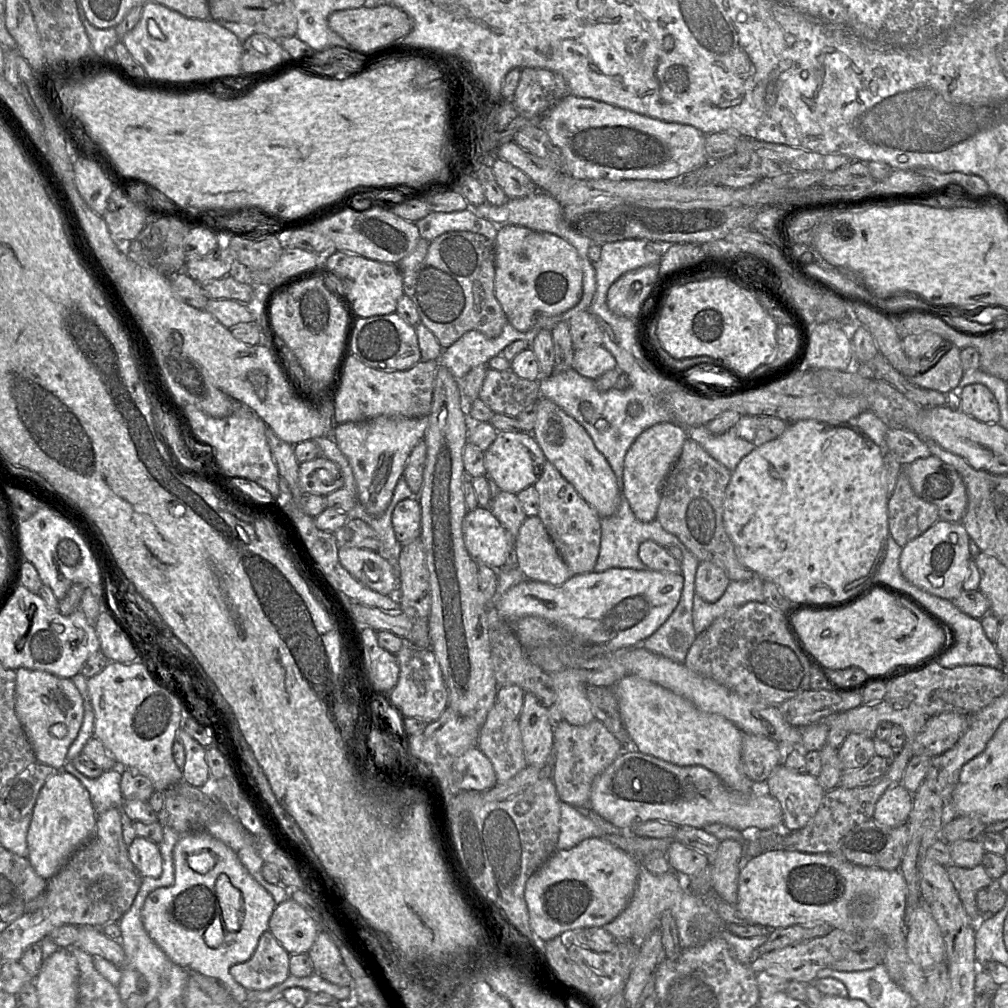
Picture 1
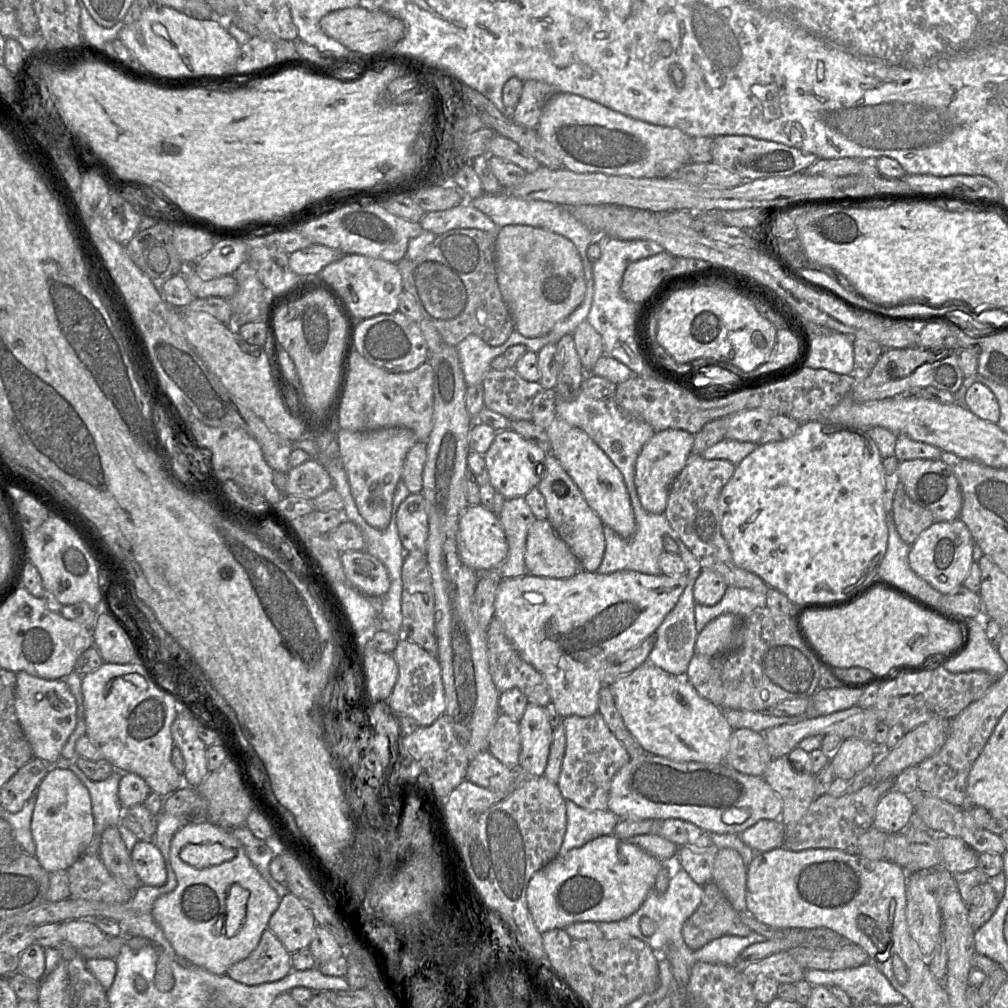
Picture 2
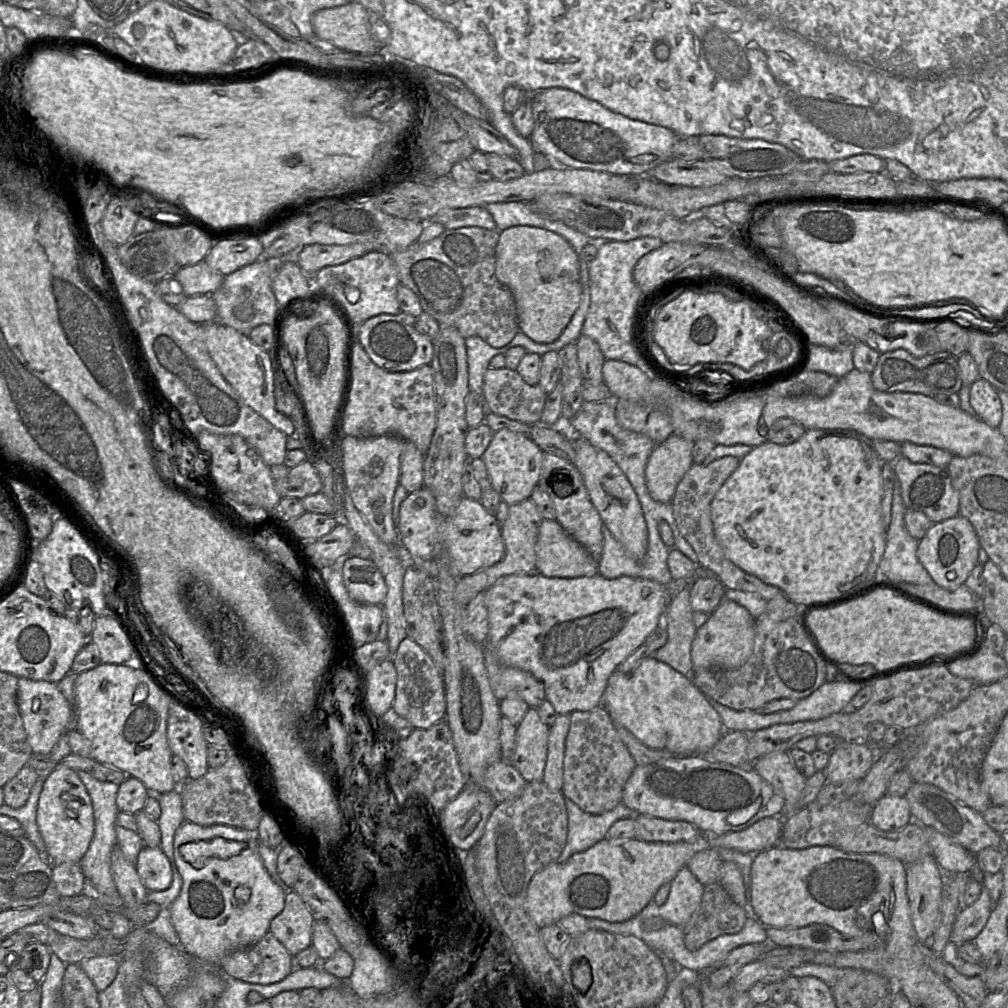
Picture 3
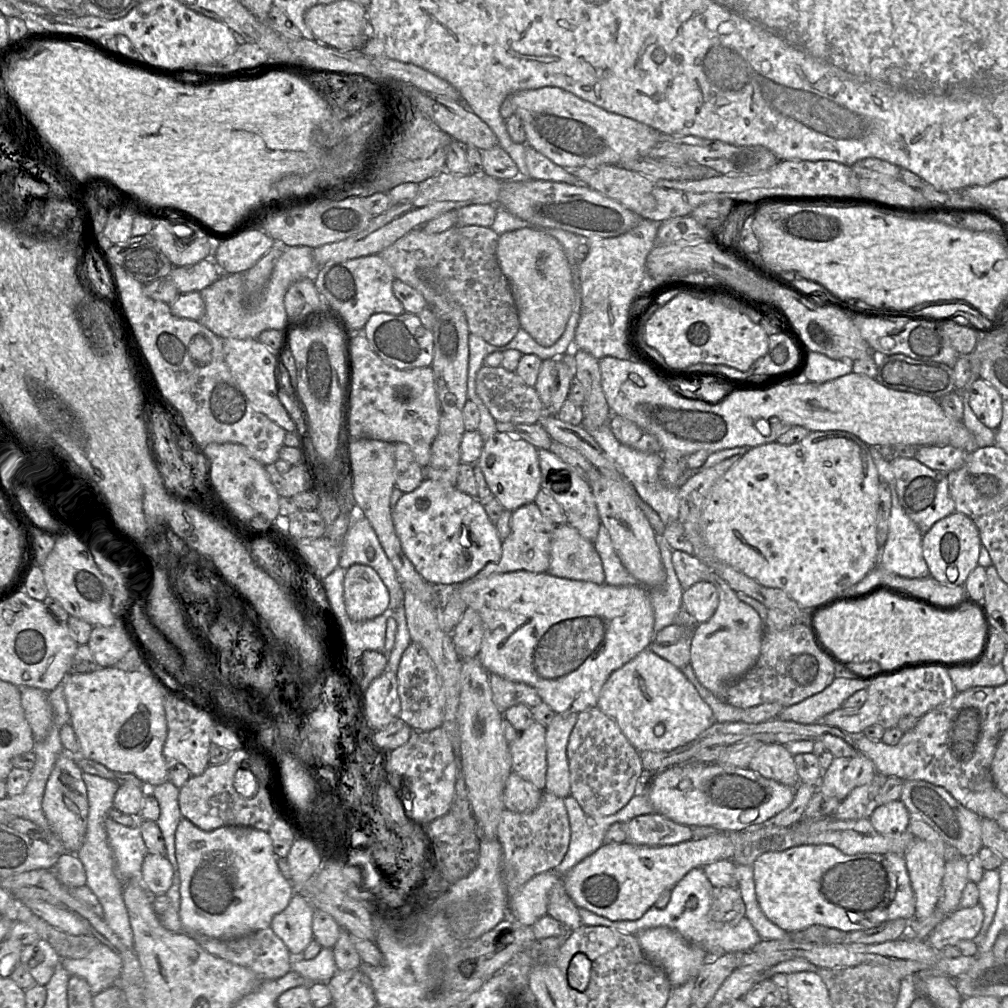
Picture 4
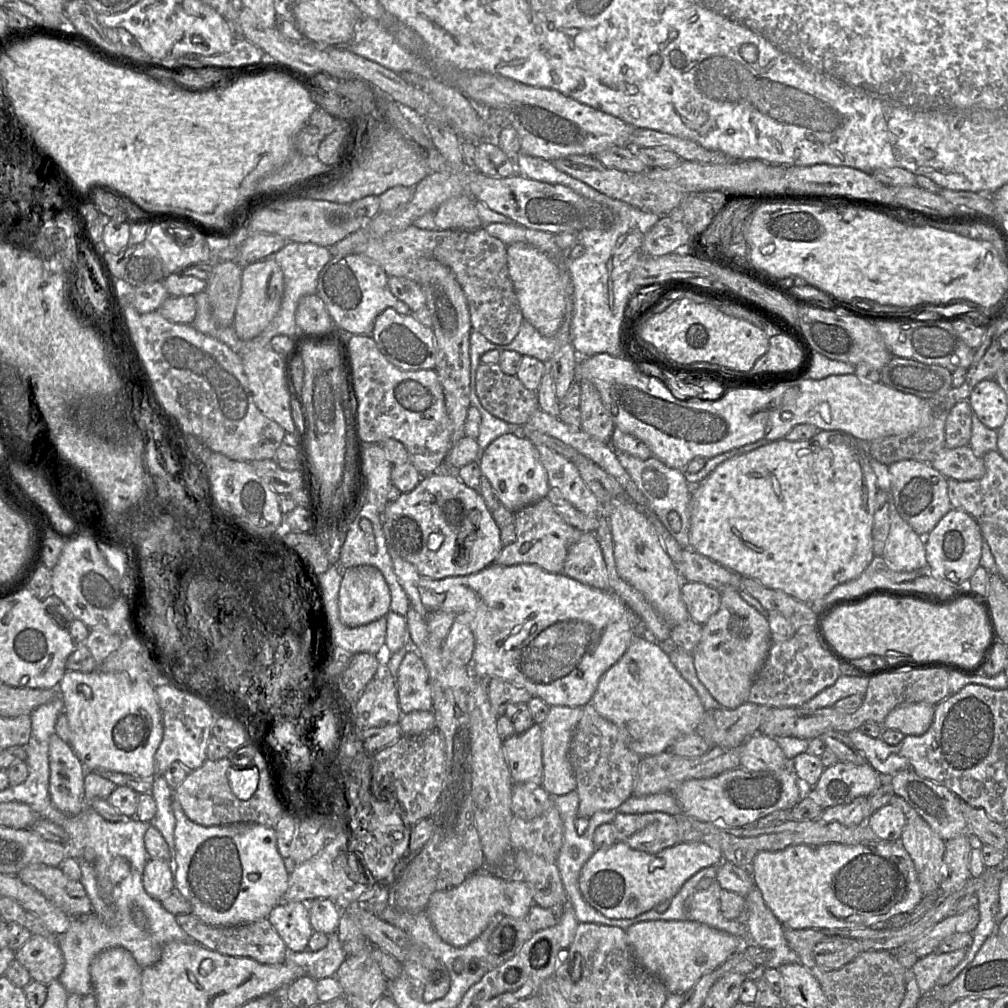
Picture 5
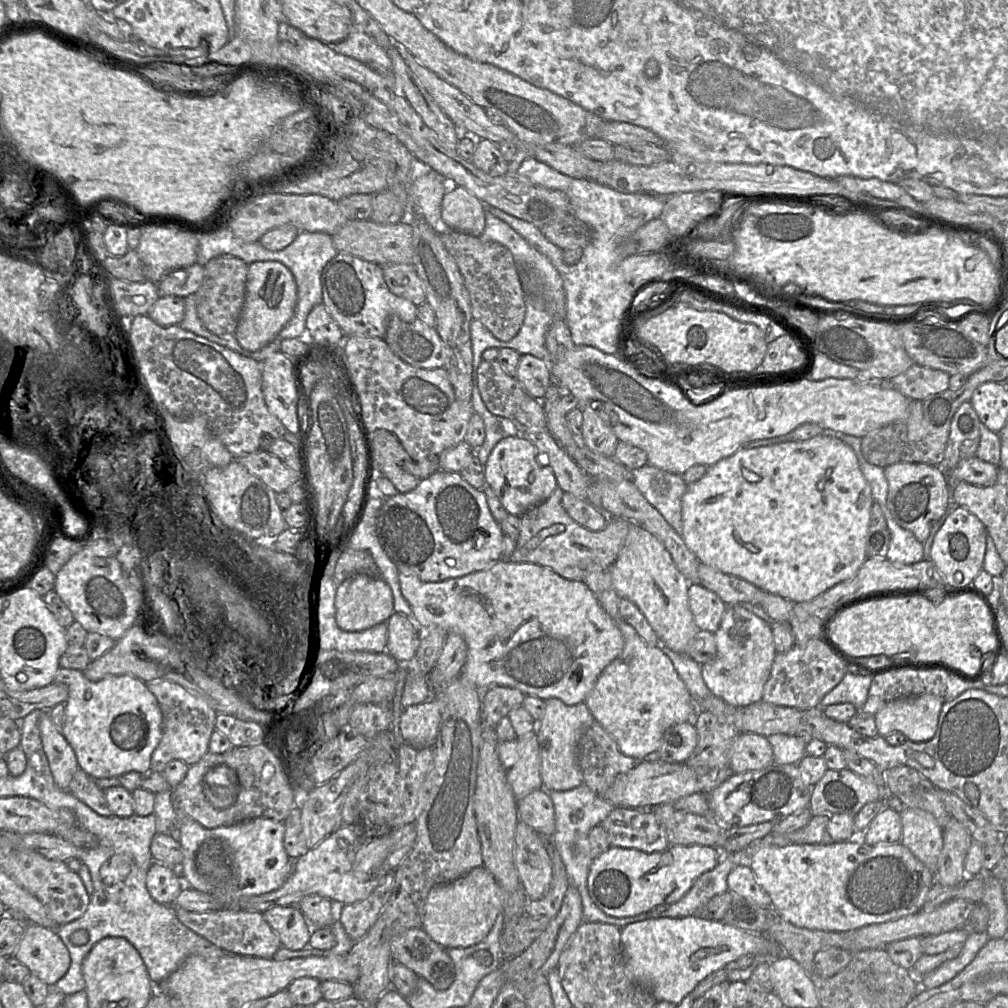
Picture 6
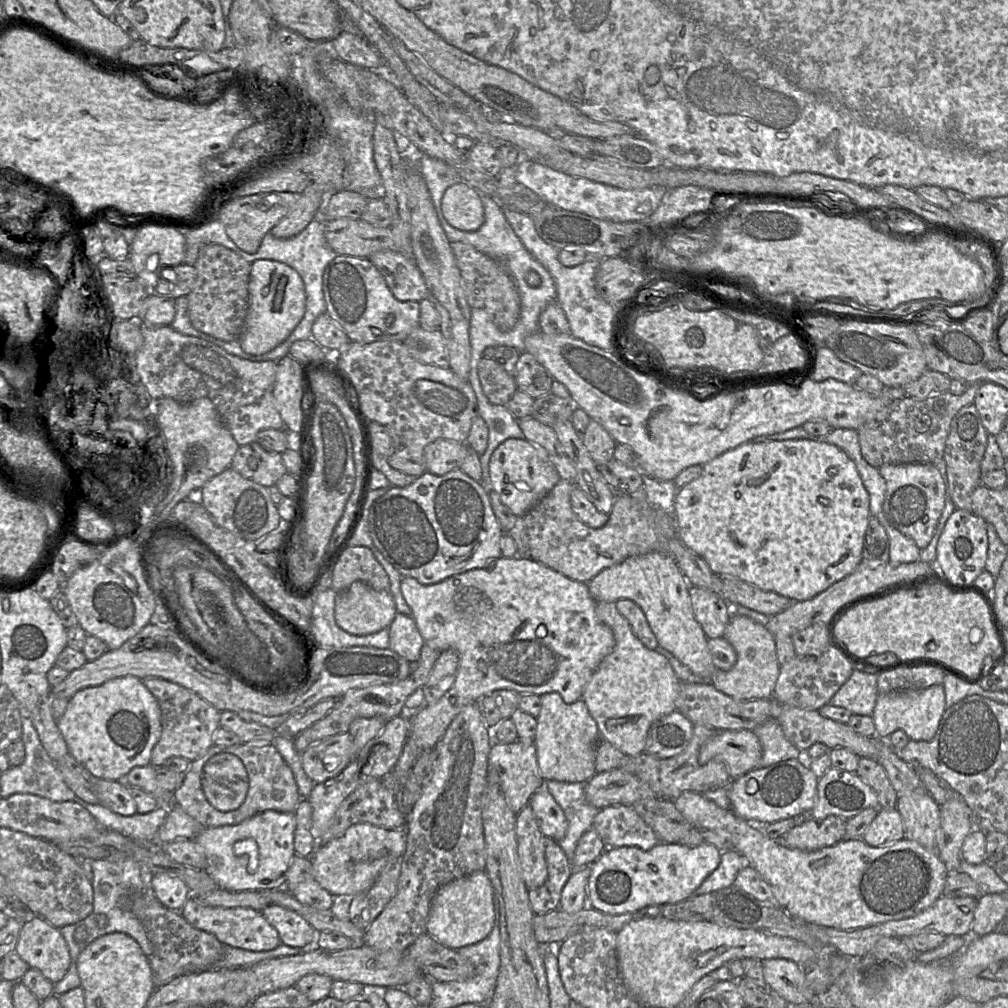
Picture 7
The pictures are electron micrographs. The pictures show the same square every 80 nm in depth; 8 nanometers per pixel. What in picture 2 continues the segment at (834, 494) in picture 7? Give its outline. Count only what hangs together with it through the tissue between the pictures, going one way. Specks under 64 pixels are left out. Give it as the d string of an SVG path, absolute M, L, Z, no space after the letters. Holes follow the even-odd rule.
M828 421L804 422L800 424L797 432L788 439L758 445L754 451L736 465L733 476L720 493L718 506L721 532L730 549L734 564L759 576L770 588L775 588L783 593L796 606L811 601L843 598L878 577L878 567L887 549L888 528L883 505L882 457L867 430L853 428L845 424L833 424Z

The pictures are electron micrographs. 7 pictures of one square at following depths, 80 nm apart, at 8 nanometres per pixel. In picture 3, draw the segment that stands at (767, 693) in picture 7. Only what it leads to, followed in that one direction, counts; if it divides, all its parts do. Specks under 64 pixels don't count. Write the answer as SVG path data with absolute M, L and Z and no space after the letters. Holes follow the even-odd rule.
M723 599L709 619L697 629L692 643L693 669L734 669L752 655L755 639L755 619L747 609Z

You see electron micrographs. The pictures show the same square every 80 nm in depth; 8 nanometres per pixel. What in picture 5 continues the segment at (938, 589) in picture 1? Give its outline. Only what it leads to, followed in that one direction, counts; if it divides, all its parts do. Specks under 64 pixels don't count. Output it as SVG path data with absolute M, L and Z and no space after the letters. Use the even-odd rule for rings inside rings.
M951 509L946 515L944 515L935 528L924 538L924 545L926 551L927 564L930 567L934 576L939 577L946 584L952 588L957 588L969 581L976 569L980 566L981 548L983 542L983 536L980 527L976 520L963 510ZM953 571L958 577L956 583L951 582L948 579L948 573Z

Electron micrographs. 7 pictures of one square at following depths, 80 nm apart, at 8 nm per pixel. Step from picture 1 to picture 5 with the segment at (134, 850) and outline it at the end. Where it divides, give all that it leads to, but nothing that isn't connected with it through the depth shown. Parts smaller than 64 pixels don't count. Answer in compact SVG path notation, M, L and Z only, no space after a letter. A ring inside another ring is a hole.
M149 858L143 873L145 891L161 901L175 888L174 875L168 861Z

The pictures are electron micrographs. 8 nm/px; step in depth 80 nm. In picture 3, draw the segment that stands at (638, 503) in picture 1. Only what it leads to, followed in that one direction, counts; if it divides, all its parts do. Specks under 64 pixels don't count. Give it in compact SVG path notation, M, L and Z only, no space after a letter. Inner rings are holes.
M672 434L655 445L645 468L647 488L655 501L672 501L678 483L693 464L694 443Z

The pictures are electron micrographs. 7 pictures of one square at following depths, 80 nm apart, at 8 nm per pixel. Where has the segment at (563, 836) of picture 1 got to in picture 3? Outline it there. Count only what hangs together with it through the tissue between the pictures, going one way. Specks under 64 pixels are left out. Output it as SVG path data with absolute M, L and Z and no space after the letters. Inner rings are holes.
M565 799L568 816L566 844L557 861L564 862L573 854L583 852L606 838L609 828L617 820L634 818L638 813L619 803L602 814L590 814L581 810L572 800Z

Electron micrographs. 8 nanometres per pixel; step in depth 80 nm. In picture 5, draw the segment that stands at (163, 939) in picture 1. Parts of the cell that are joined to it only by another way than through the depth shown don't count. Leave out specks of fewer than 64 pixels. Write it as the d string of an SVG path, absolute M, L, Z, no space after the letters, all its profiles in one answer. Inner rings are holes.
M175 795L172 798L172 811L175 817L177 862L175 888L189 900L191 914L211 926L236 926L267 918L272 909L282 903L288 888L289 874L277 849L274 828L255 823L204 827L188 819Z

